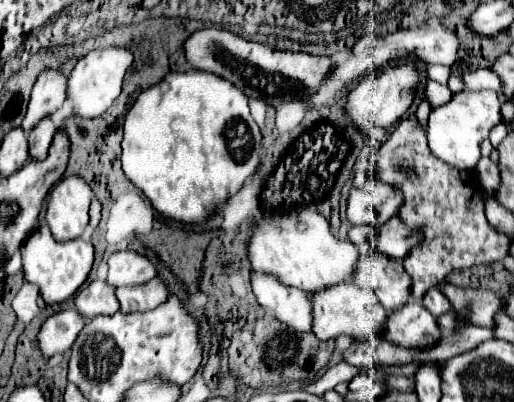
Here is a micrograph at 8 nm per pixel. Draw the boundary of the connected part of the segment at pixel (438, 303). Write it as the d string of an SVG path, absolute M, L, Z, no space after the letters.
M431 287L431 289L425 293L423 305L425 305L427 311L431 311L431 315L435 315L435 317L439 317L439 315L443 315L443 313L447 313L447 311L451 309L449 299L447 299L437 287Z

